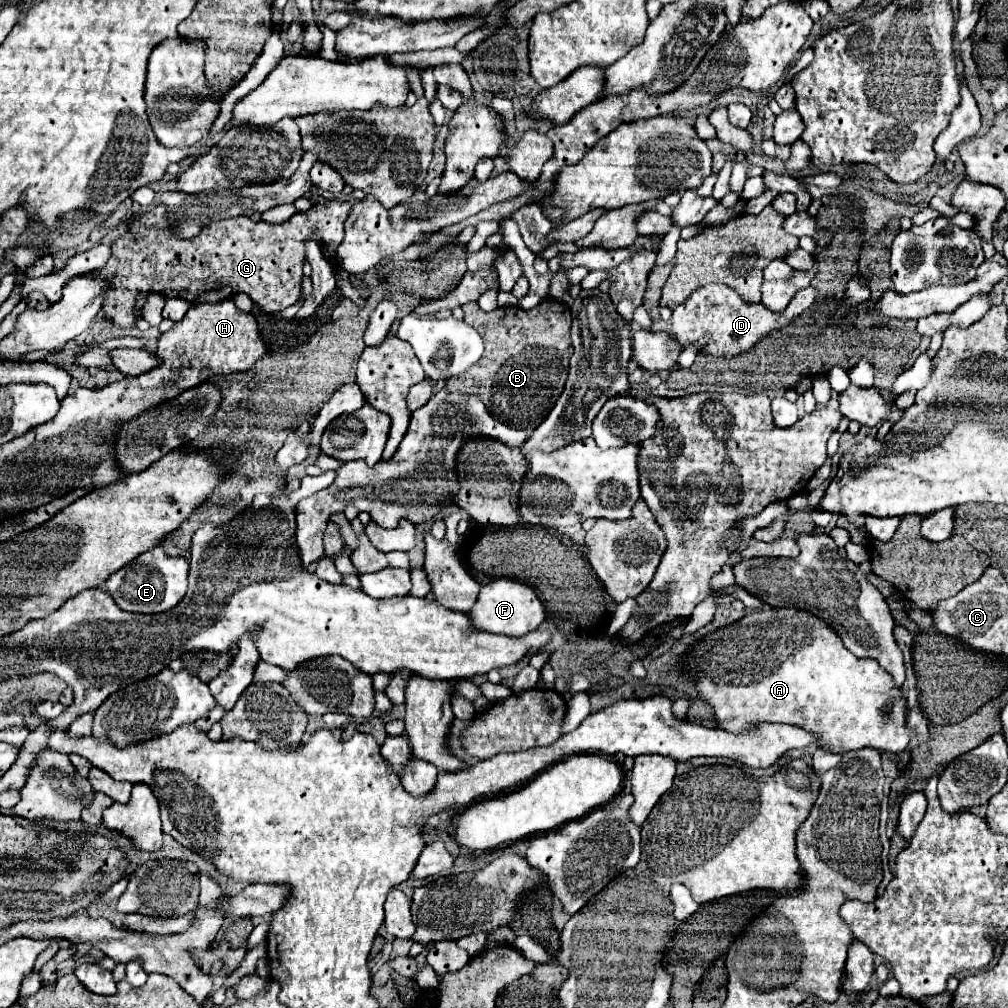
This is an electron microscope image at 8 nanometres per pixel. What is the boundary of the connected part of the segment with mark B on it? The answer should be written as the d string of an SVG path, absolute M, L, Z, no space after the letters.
M545 299L529 311L519 307L499 307L485 313L471 301L463 305L463 311L465 321L481 333L485 351L465 375L453 377L447 387L451 391L479 395L491 415L509 427L537 429L565 387L569 357L573 355L569 307L555 299Z

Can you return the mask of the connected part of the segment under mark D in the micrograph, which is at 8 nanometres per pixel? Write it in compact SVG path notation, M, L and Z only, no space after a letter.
M709 283L695 291L687 303L681 303L671 317L671 333L681 349L695 345L701 353L709 353L711 357L735 357L747 349L751 349L761 337L787 327L795 317L799 317L817 297L815 287L805 287L791 299L785 311L771 311L763 303L747 303L733 289Z

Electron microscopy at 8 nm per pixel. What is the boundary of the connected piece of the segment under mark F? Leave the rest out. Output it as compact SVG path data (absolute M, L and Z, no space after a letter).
M493 579L481 587L479 599L469 611L471 623L481 631L503 633L503 635L525 635L535 631L545 621L545 605L527 583L513 579Z

